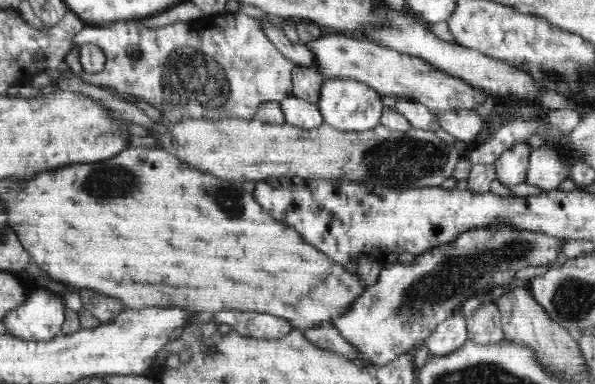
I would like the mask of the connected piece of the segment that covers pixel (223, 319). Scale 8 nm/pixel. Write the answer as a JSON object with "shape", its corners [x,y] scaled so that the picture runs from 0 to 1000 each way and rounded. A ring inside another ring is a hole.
{"shape":[[[400,807],[363,813],[360,836],[366,846],[383,846],[390,862],[408,875],[427,875],[437,883],[471,880],[487,867],[494,852],[472,826],[445,815],[407,815]]]}

